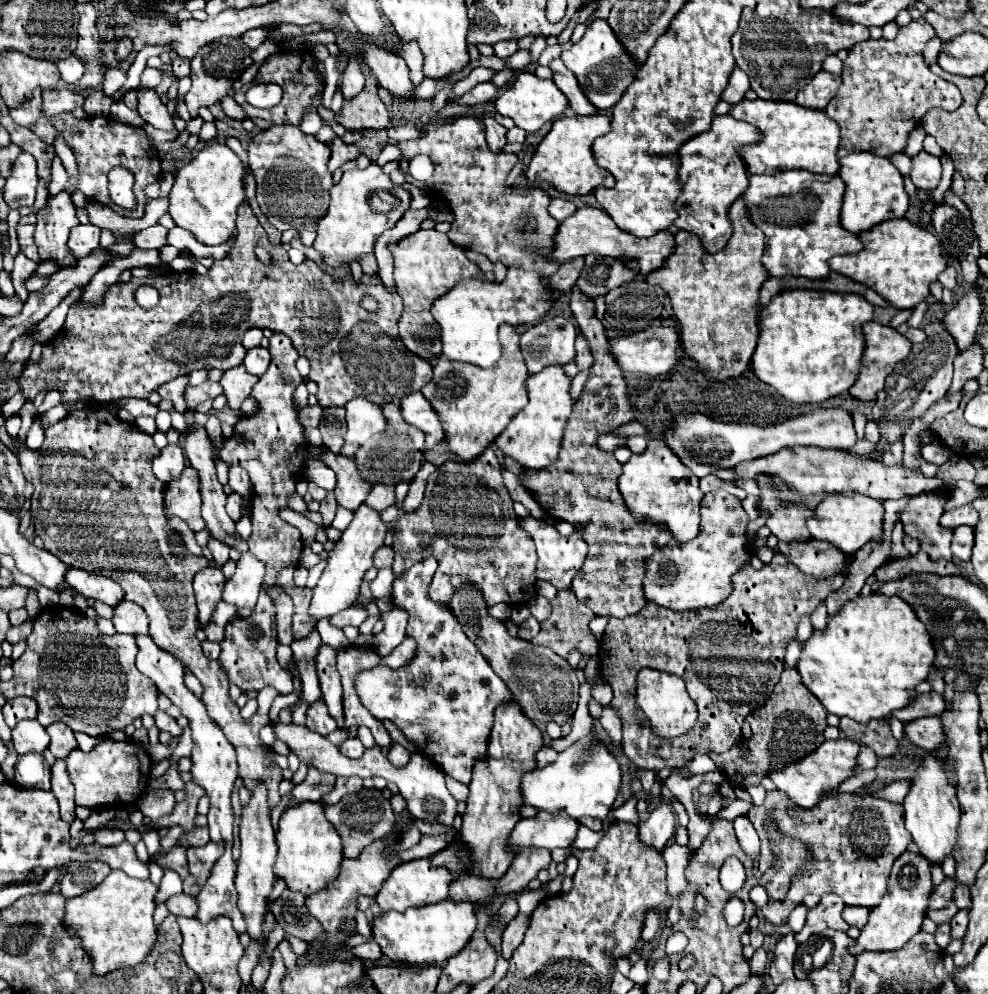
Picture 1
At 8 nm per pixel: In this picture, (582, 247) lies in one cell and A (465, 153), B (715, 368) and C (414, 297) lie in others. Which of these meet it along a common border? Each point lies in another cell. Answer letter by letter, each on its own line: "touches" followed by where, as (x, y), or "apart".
A: touches (555, 245)
B: touches (667, 258)
C: apart

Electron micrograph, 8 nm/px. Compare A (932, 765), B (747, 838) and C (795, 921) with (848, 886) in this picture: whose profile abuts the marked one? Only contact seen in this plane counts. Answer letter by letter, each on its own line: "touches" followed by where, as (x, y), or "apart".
A: touches (904, 823)
B: touches (754, 827)
C: touches (792, 910)

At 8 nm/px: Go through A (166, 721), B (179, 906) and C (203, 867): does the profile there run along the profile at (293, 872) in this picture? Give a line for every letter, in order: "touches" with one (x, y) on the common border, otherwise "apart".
A: apart
B: apart
C: apart

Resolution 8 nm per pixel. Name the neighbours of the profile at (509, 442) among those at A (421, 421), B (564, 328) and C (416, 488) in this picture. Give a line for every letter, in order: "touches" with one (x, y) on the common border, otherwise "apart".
A: apart
B: touches (545, 367)
C: apart

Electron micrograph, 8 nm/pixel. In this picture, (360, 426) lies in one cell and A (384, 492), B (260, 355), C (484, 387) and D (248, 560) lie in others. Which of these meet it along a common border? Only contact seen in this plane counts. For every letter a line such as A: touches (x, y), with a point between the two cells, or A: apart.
A: apart
B: apart
C: apart
D: apart

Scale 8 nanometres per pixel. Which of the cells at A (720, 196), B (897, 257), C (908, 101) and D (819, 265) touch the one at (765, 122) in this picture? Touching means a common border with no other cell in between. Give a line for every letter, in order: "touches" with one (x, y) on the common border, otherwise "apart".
A: touches (748, 144)
B: apart
C: touches (836, 125)
D: touches (769, 174)

